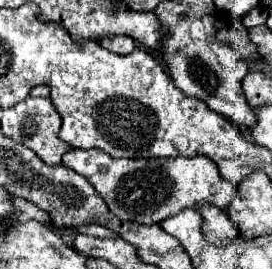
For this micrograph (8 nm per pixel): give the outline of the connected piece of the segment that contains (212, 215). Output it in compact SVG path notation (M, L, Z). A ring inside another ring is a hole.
M204 203L204 207L198 209L200 215L204 217L204 235L214 241L214 243L228 243L232 241L238 231L236 225L228 219L226 211L220 211L218 207L208 207L208 203Z

